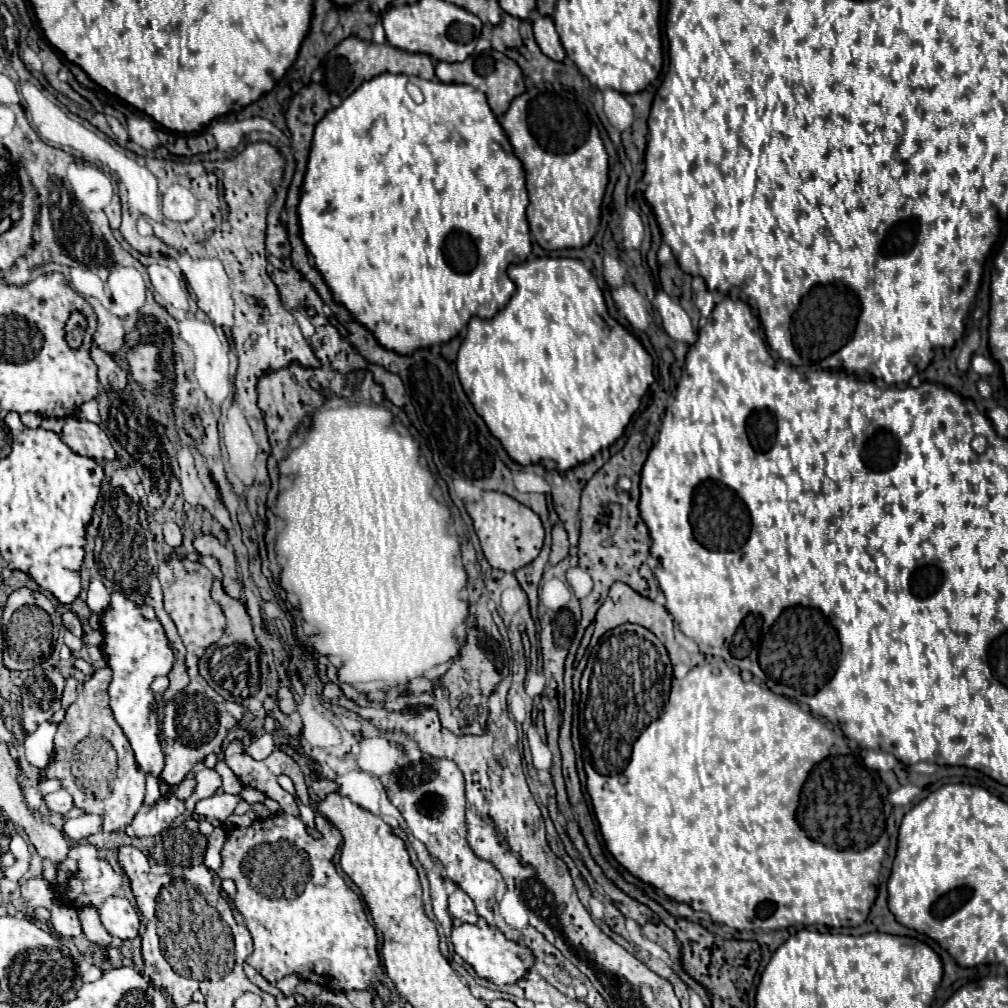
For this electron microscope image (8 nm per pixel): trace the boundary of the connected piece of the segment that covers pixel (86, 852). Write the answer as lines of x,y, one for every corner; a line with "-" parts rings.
82,842
70,850
70,858
78,862
78,872
68,882
68,888
62,896
62,904
72,908
92,904
100,908
100,904
108,898
118,894
122,884
122,874
116,872
106,860
98,856
98,850

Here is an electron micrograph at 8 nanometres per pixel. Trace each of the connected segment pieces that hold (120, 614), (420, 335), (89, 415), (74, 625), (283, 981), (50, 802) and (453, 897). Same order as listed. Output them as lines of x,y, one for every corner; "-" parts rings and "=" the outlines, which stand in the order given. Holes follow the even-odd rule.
112,594
112,602
102,616
102,634
102,652
108,666
112,668
112,682
108,686
110,708
118,726
130,740
138,768
144,774
152,774
158,780
162,796
176,796
178,800
188,800
196,788
194,778
184,778
180,784
170,786
160,776
164,770
164,752
158,740
158,704
154,700
150,684
154,676
166,676
174,662
174,654
168,646
162,624
158,620
144,620
140,608
134,602
130,602
122,594
=
386,72
358,86
338,108
332,108
316,124
312,148
308,156
308,168
300,190
298,222
300,222
302,242
308,254
314,258
314,268
322,274
326,286
332,292
334,302
342,304
350,312
350,318
362,324
382,348
408,356
418,348
430,348
434,344
450,342
460,334
460,330
468,324
472,316
480,316
486,320
508,304
514,292
514,284
512,280
508,280
507,268
512,262
524,262
532,250
526,206
528,206
528,194
524,186
522,164
514,156
502,126
492,116
486,96
480,90
468,84
442,84
436,80
422,80
418,76
-
408,82
416,84
422,90
424,94
422,104
412,102
406,90
=
90,400
88,404
82,404
80,406
80,412
78,412
84,420
88,420
88,422
100,422
100,416
98,416
98,402
96,400
=
64,612
64,614
62,614
62,624
64,624
74,636
78,636
78,638
84,636
84,630
82,630
82,624
80,624
80,618
78,618
76,612
=
288,974
288,976
280,978
280,980
276,982
276,986
278,986
278,988
282,988
282,992
284,992
284,994
294,994
294,988
296,988
298,980
300,980
300,978
298,978
296,974
=
58,790
58,792
52,792
52,794
44,796
44,802
46,802
46,808
48,810
58,812
58,814
66,814
74,806
72,804
72,798
64,790
=
456,888
448,896
448,912
456,922
470,922
470,924
478,922
478,914
476,914
476,908
474,908
470,896
466,892
462,892
460,888

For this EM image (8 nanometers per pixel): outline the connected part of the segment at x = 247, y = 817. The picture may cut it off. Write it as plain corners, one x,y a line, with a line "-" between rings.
249,810
244,815
236,815
232,814
228,817
226,823
228,824
228,821
230,822
231,826
242,826
246,827
252,824
256,820
256,815
253,810

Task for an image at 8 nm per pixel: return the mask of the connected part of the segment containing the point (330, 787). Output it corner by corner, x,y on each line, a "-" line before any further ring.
314,780
312,782
312,788
314,788
314,792
316,792
316,796
320,800
326,798
330,792
336,792
338,790
338,786
334,782
330,782
330,780

